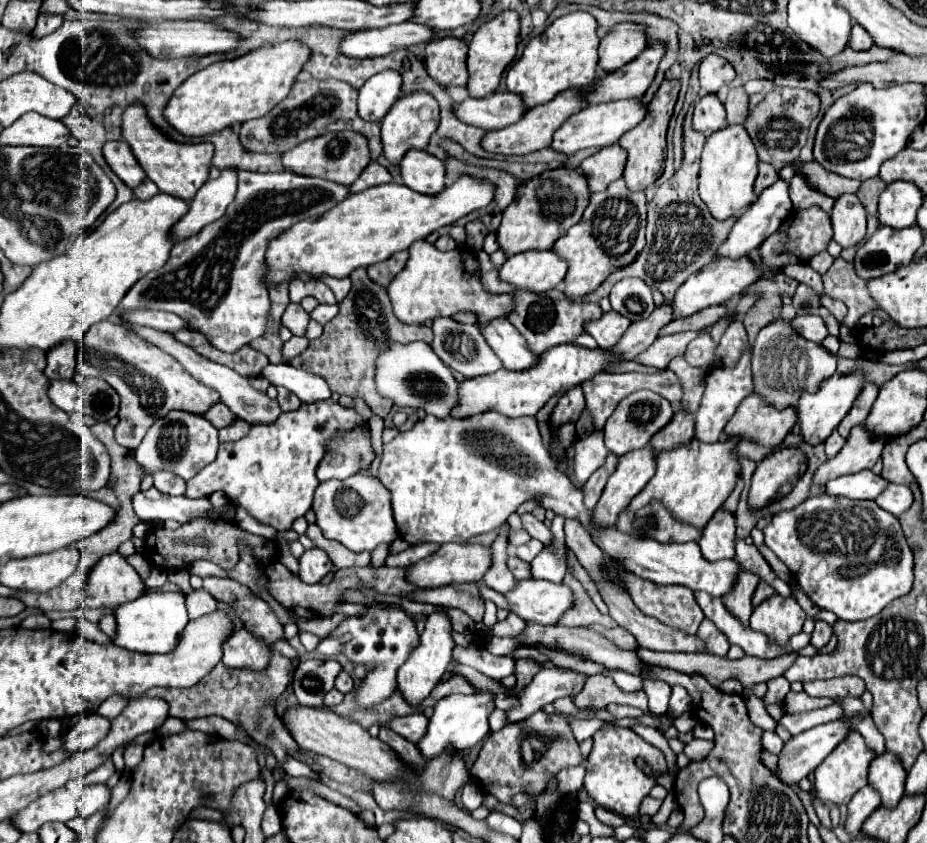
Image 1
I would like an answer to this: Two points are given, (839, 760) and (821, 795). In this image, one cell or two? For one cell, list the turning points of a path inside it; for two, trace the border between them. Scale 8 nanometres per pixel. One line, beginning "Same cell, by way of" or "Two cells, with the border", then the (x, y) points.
Same cell, by way of (828, 778)

